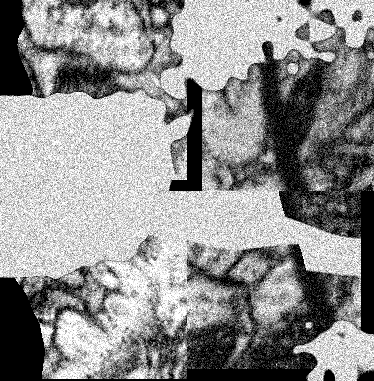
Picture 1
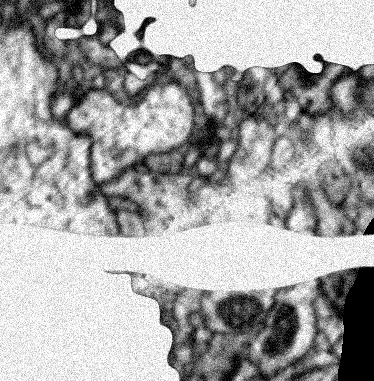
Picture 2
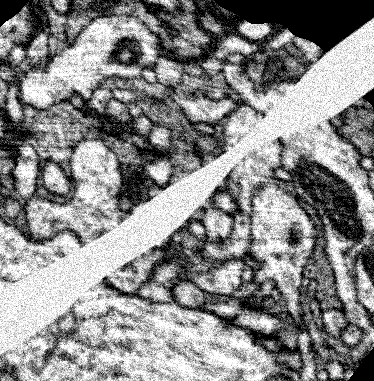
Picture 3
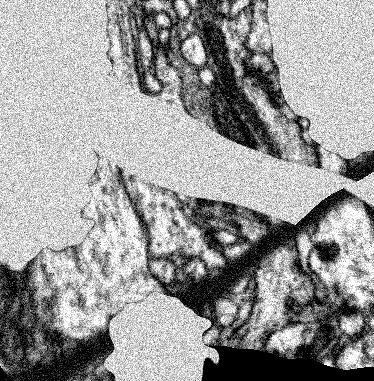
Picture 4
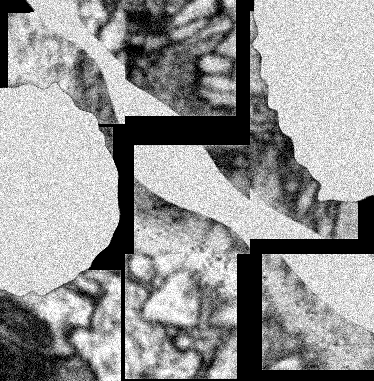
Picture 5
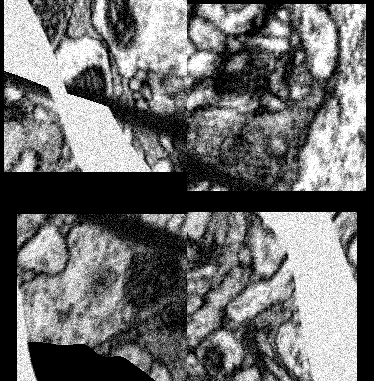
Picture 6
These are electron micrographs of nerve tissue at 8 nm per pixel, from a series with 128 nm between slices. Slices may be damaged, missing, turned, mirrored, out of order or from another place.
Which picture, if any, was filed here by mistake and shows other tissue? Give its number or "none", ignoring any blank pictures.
1

